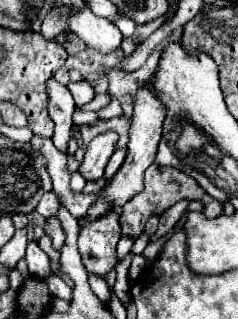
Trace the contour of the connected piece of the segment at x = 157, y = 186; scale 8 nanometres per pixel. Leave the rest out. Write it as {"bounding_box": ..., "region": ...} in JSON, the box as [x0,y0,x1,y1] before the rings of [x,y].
{"bounding_box":[120,164,210,238],"region":[[[152,164],[148,166],[148,170],[144,172],[144,190],[134,196],[134,200],[126,202],[120,214],[120,228],[122,228],[122,236],[130,236],[130,238],[138,238],[144,230],[144,224],[148,222],[150,216],[160,216],[164,214],[170,206],[174,206],[180,200],[198,200],[204,206],[204,214],[210,216],[208,212],[208,204],[210,204],[210,196],[200,188],[200,184],[196,184],[192,180],[192,176],[176,170],[176,168],[168,168],[168,166],[160,166],[160,164]]]}

